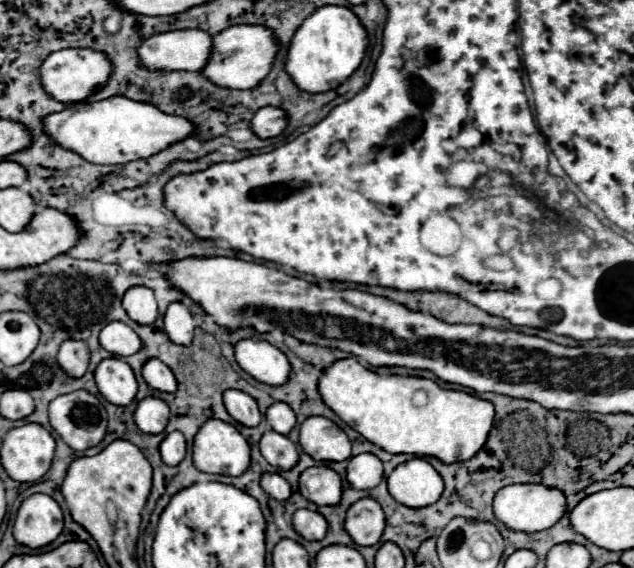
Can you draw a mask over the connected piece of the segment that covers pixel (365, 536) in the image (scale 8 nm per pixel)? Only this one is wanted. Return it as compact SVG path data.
M361 498L347 510L345 530L359 546L377 544L385 528L385 514L375 498Z

